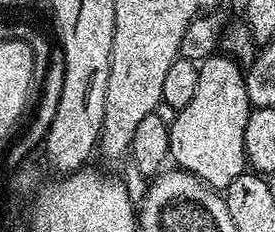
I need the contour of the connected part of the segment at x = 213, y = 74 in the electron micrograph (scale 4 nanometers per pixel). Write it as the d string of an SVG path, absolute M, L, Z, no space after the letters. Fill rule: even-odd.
M211 56L199 65L196 93L192 96L188 108L177 111L175 122L170 127L170 158L173 165L180 170L187 170L202 182L206 182L213 190L225 191L236 176L247 169L246 149L244 148L244 128L248 128L248 116L251 112L248 92L246 91L246 75L231 58Z

